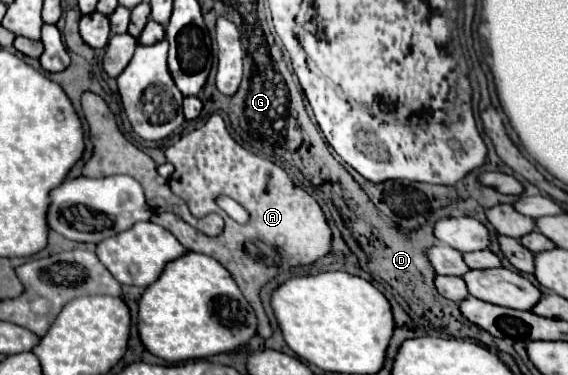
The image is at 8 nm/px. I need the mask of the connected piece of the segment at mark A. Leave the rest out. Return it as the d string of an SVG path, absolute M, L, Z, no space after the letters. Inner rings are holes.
M220 114L210 116L204 126L174 142L166 150L166 158L176 166L176 172L170 176L172 192L184 198L184 202L214 206L206 212L220 214L226 228L220 236L210 238L174 214L154 214L152 222L170 230L190 252L208 254L222 262L232 272L258 318L268 318L260 300L260 290L266 282L296 266L312 264L332 250L332 230L320 204L306 190L296 188L282 166L256 156L238 144ZM218 194L226 194L242 204L250 214L248 222L238 224L226 216L226 212L214 202Z

